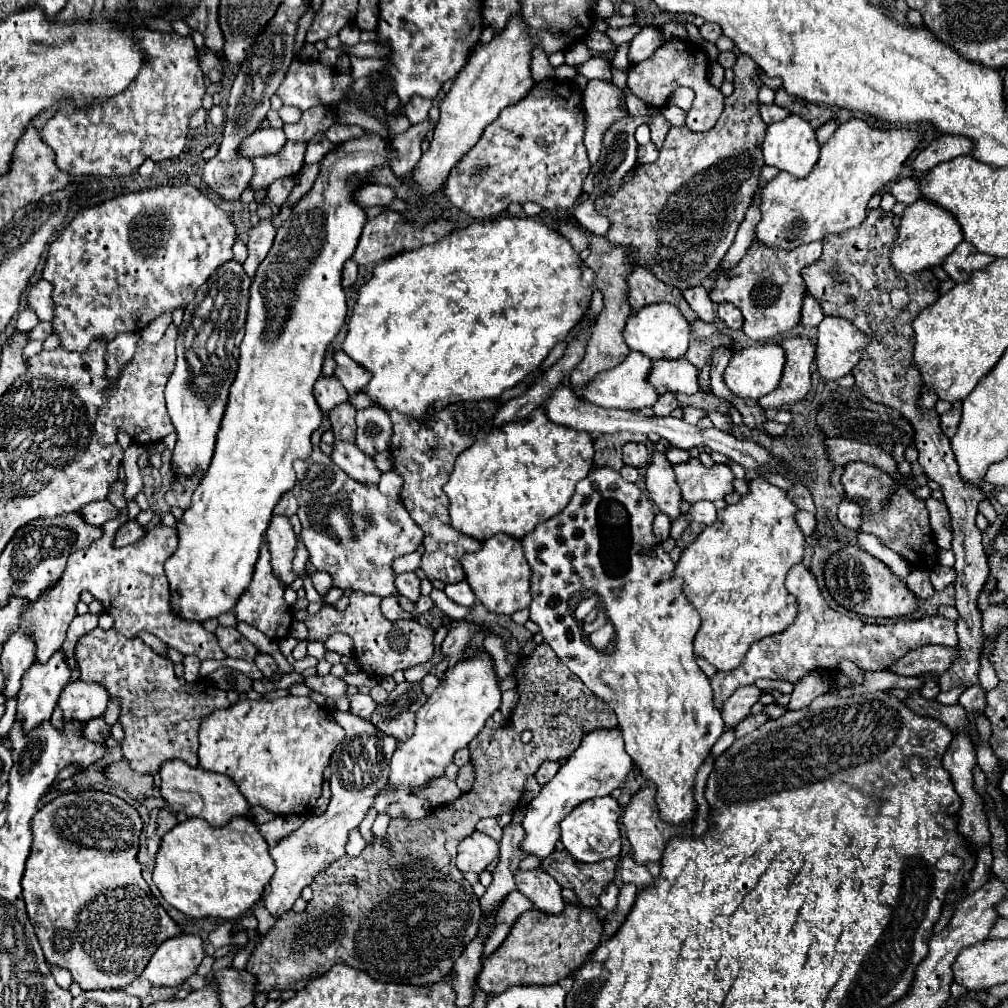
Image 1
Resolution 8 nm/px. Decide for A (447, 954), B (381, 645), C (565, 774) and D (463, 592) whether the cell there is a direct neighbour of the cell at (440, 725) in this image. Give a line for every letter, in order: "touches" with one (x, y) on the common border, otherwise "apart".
A: touches (414, 821)
B: apart
C: apart
D: apart

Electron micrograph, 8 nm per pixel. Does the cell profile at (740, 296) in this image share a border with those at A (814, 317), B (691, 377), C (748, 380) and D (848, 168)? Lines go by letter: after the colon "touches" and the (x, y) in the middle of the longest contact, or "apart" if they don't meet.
A: touches (801, 308)
B: apart
C: touches (763, 341)
D: touches (785, 250)

